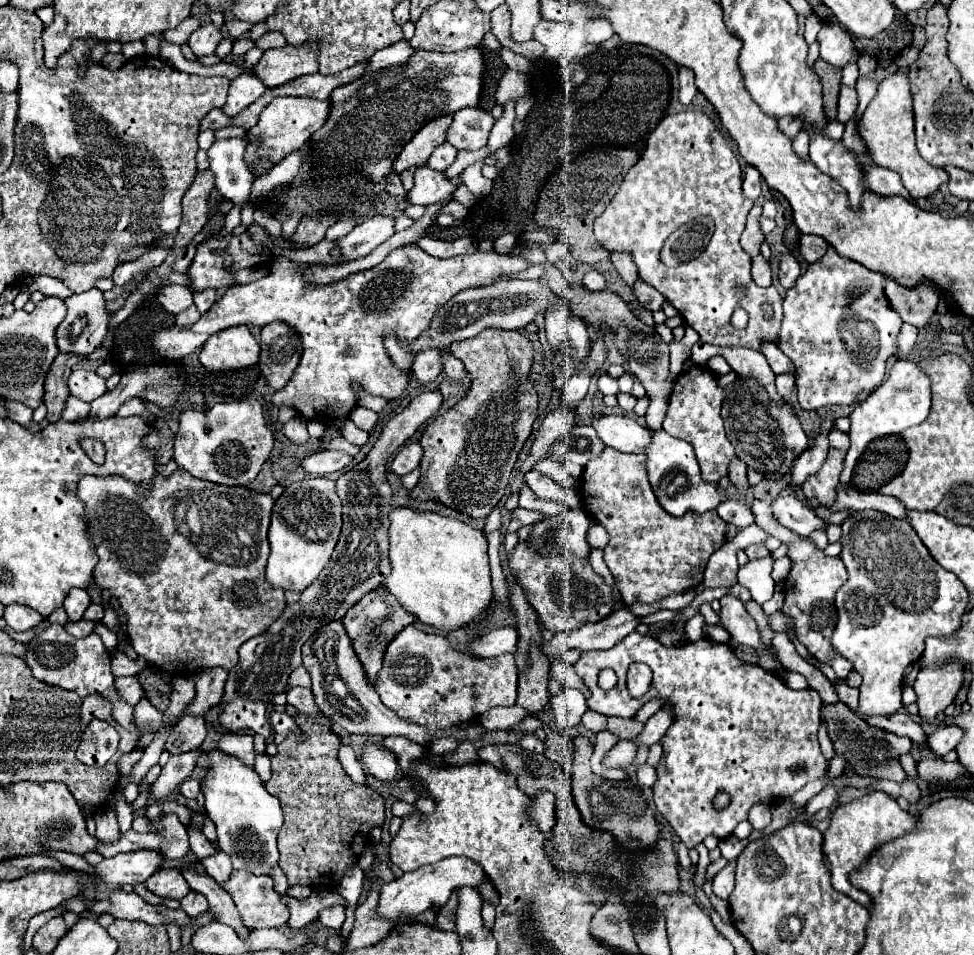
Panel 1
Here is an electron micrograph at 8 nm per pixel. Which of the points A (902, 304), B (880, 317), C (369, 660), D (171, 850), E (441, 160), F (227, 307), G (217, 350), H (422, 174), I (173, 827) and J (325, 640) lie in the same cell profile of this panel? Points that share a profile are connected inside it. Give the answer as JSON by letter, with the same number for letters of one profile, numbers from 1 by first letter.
{"A":1,"B":2,"C":3,"D":4,"E":5,"F":6,"G":7,"H":8,"I":4,"J":9}

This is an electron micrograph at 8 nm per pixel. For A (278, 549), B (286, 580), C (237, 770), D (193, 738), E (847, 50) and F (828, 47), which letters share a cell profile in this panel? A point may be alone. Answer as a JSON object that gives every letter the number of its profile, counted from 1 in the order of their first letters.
{"A":1,"B":1,"C":2,"D":3,"E":4,"F":4}

